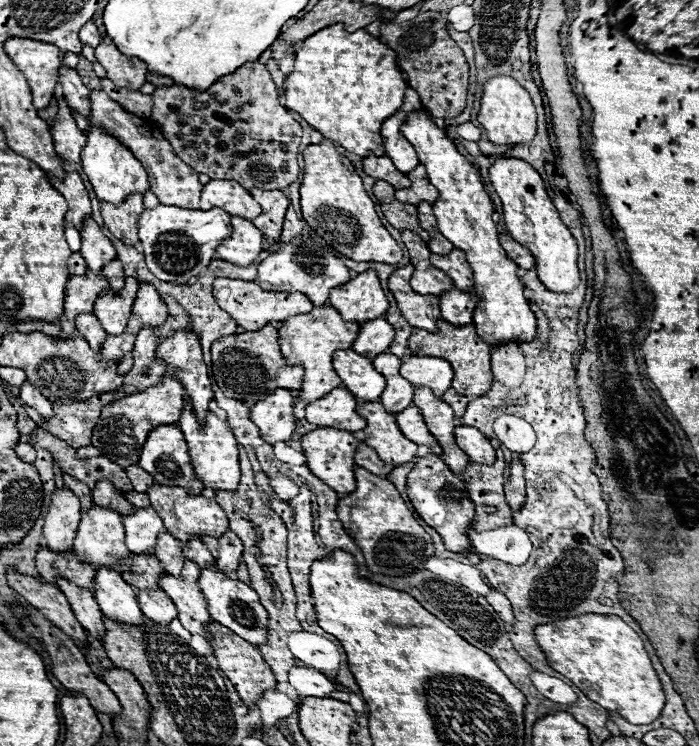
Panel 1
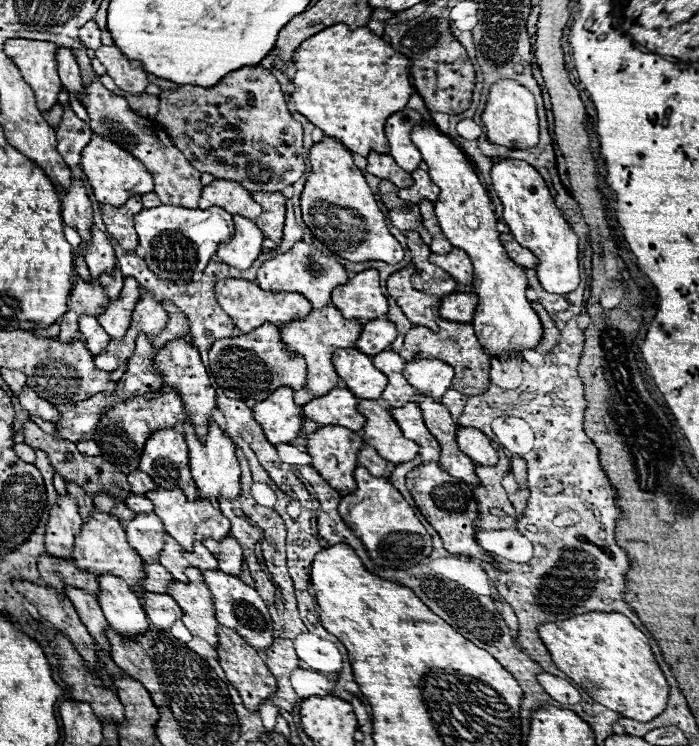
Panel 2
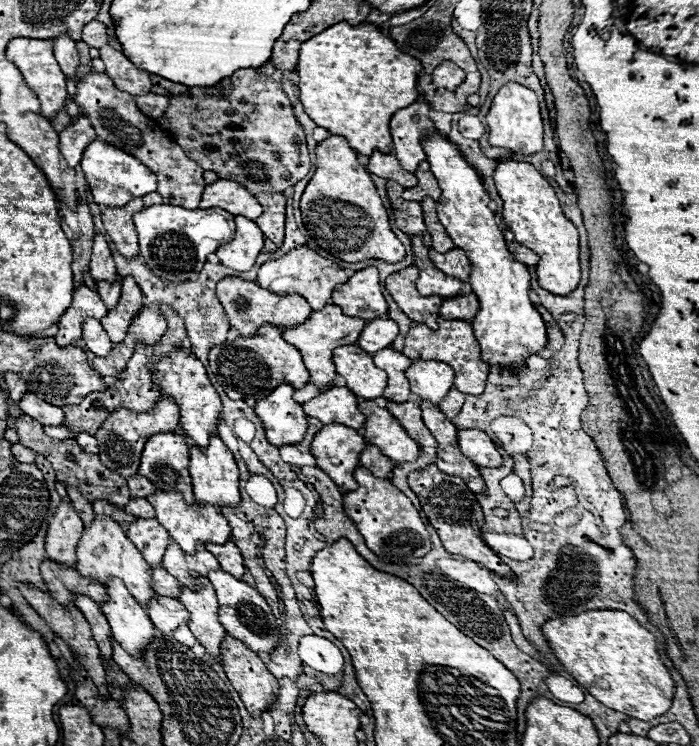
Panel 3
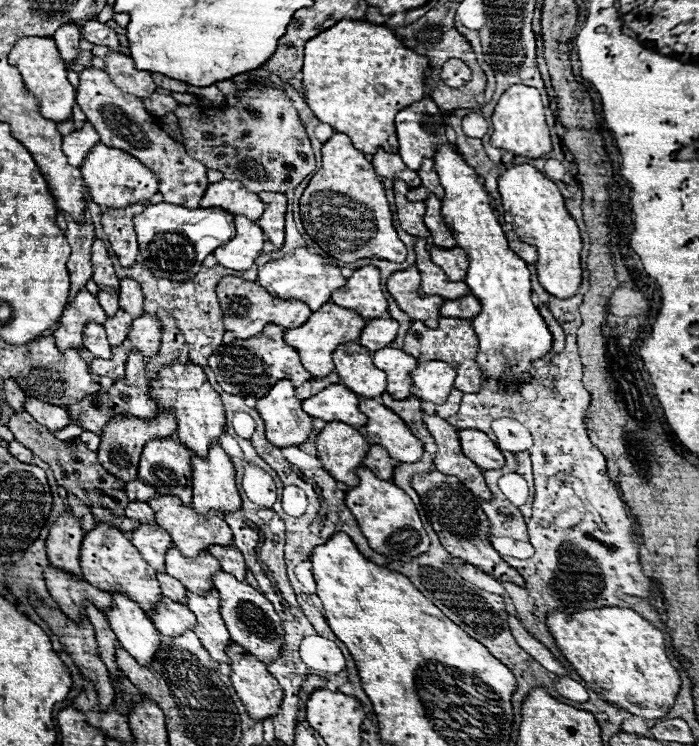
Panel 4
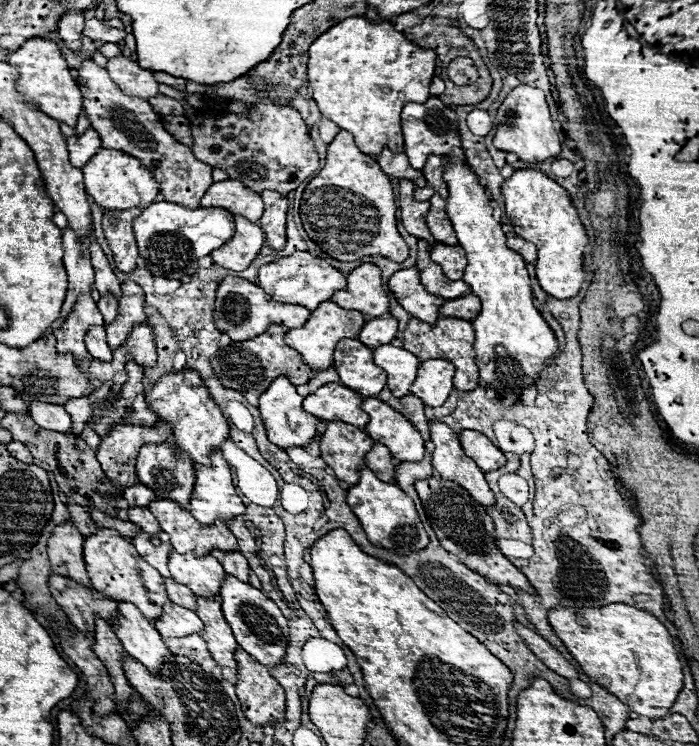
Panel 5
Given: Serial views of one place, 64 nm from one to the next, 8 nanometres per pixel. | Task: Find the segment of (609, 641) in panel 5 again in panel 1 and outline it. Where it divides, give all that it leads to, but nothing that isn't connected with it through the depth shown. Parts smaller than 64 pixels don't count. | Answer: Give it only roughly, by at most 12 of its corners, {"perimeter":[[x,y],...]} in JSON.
{"perimeter":[[584,614],[534,630],[548,664],[630,724],[664,690],[642,638]]}

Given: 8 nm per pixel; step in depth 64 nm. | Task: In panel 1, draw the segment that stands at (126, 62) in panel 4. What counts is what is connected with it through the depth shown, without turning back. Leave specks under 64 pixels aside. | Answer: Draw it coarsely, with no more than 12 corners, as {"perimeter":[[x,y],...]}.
{"perimeter":[[108,40],[96,60],[120,88],[140,90],[148,70],[140,58],[120,54]]}

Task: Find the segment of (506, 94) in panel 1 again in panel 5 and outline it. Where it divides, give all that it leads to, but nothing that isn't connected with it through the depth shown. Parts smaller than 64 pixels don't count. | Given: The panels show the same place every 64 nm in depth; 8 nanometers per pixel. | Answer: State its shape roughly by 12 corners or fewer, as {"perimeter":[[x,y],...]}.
{"perimeter":[[516,86],[496,112],[498,150],[524,162],[560,152],[544,92]]}

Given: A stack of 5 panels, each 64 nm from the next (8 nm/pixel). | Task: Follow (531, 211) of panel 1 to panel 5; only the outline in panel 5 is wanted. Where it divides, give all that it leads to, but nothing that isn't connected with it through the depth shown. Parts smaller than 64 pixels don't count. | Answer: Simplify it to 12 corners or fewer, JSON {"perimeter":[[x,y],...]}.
{"perimeter":[[514,170],[502,196],[538,246],[536,276],[558,300],[584,282],[588,236],[566,190]]}

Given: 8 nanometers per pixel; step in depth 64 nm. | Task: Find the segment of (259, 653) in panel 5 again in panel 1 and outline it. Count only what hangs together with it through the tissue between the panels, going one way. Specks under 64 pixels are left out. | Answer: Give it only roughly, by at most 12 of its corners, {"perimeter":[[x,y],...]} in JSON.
{"perimeter":[[220,570],[198,586],[210,616],[250,644],[264,644],[258,594]]}

